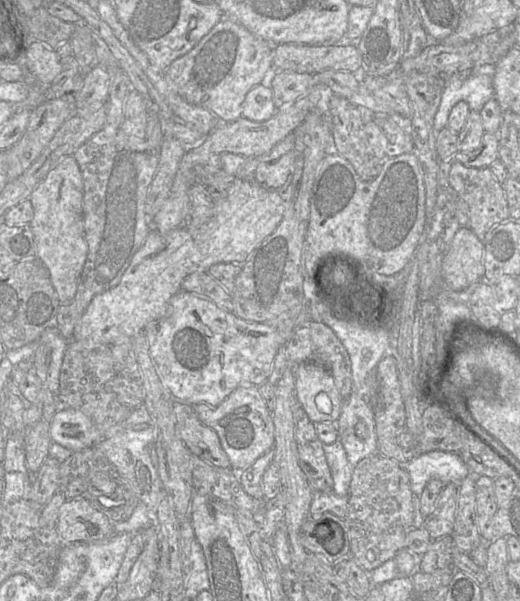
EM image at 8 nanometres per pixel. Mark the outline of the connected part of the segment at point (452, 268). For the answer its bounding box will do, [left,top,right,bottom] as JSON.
[441,227,484,291]

